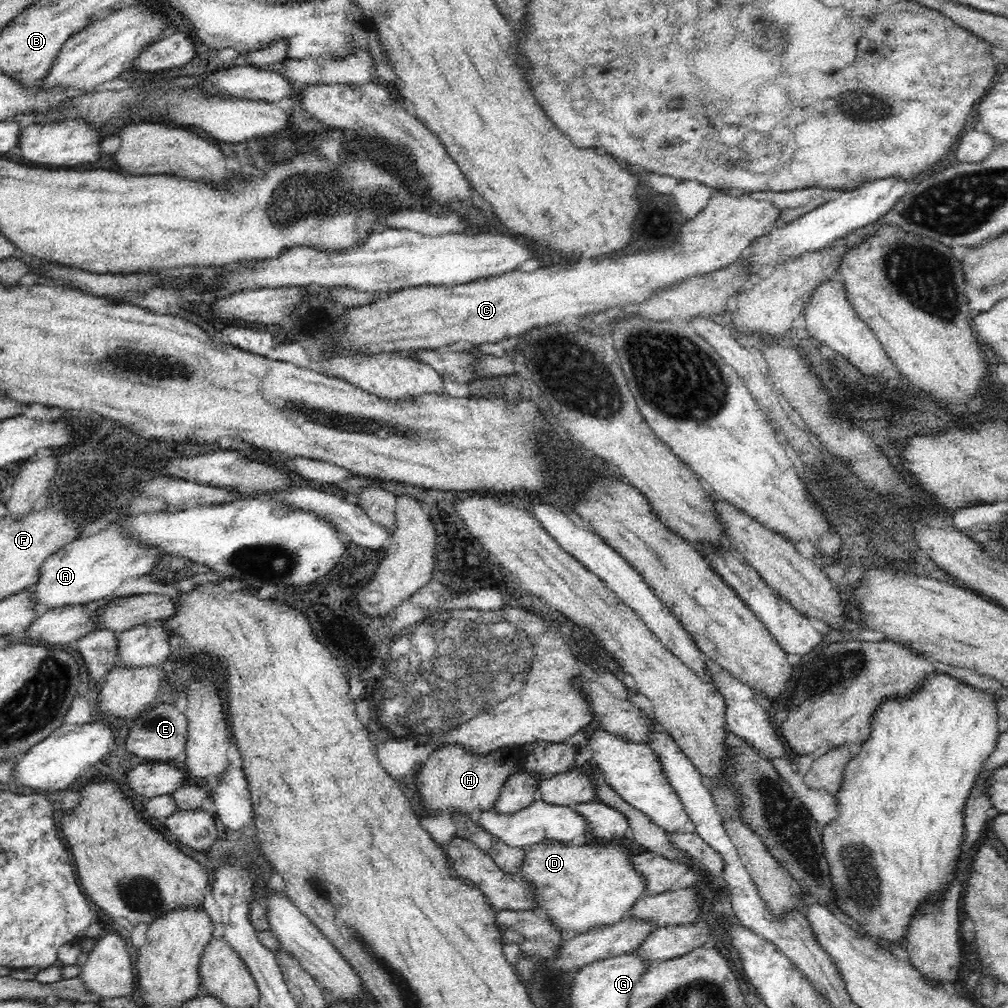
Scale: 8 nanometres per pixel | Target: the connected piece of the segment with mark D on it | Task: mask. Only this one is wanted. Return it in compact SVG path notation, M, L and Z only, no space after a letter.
M545 837L536 845L518 847L494 838L488 853L504 871L522 869L536 888L536 912L568 937L618 923L627 916L636 899L646 894L646 877L635 868L628 848L611 841L572 846L569 841Z

